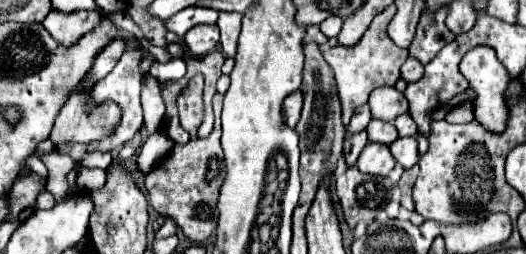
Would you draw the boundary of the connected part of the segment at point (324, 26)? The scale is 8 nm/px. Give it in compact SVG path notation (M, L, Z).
M331 16L331 18L327 18L325 22L321 22L319 26L321 26L321 32L323 32L327 38L335 38L335 36L341 32L343 20L341 20L339 16Z

